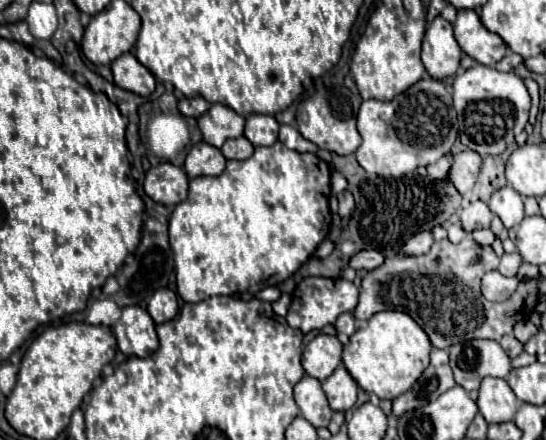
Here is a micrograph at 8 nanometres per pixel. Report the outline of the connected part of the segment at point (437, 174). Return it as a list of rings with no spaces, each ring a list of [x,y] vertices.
[[[444,154],[444,158],[440,158],[436,164],[428,166],[428,176],[430,176],[432,180],[436,180],[436,182],[442,182],[442,180],[448,176],[448,172],[450,172],[452,162],[454,162],[452,154]]]

